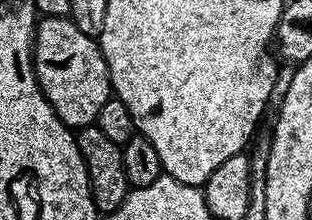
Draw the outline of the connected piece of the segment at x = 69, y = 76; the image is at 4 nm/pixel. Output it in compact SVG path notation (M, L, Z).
M68 16L42 17L38 21L37 33L33 35L33 70L51 108L55 108L59 120L70 128L94 125L99 108L111 97L109 69L98 39L79 32Z

